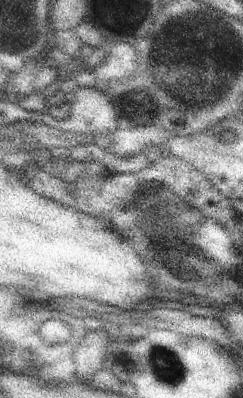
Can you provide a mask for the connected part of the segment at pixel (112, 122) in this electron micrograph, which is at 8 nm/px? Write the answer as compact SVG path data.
M82 83L75 92L75 99L71 104L70 118L59 121L53 117L48 122L51 127L64 132L86 134L110 134L112 136L118 128L118 114L112 101L94 88L94 83Z

